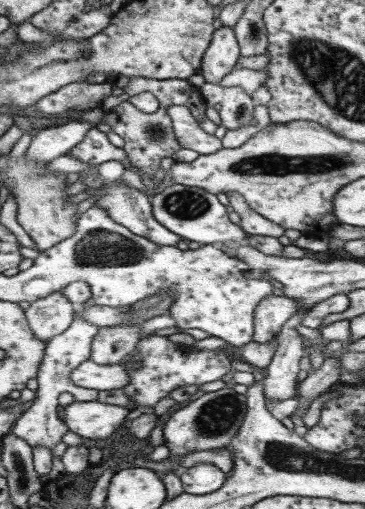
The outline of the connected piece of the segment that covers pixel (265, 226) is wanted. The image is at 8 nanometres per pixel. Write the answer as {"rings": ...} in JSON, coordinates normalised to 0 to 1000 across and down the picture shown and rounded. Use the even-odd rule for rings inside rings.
{"rings":[[[633,375],[619,383],[627,387],[627,397],[633,397],[636,415],[652,418],[660,428],[655,446],[666,454],[677,454],[685,462],[726,462],[753,468],[781,464],[781,448],[745,438],[737,430],[718,426],[704,415],[688,411],[671,397],[671,389],[658,381]]]}

